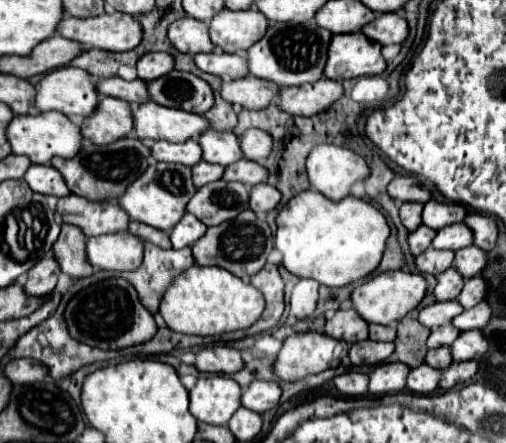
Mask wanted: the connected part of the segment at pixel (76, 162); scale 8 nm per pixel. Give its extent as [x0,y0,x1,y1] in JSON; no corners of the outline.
[51,137,151,201]

